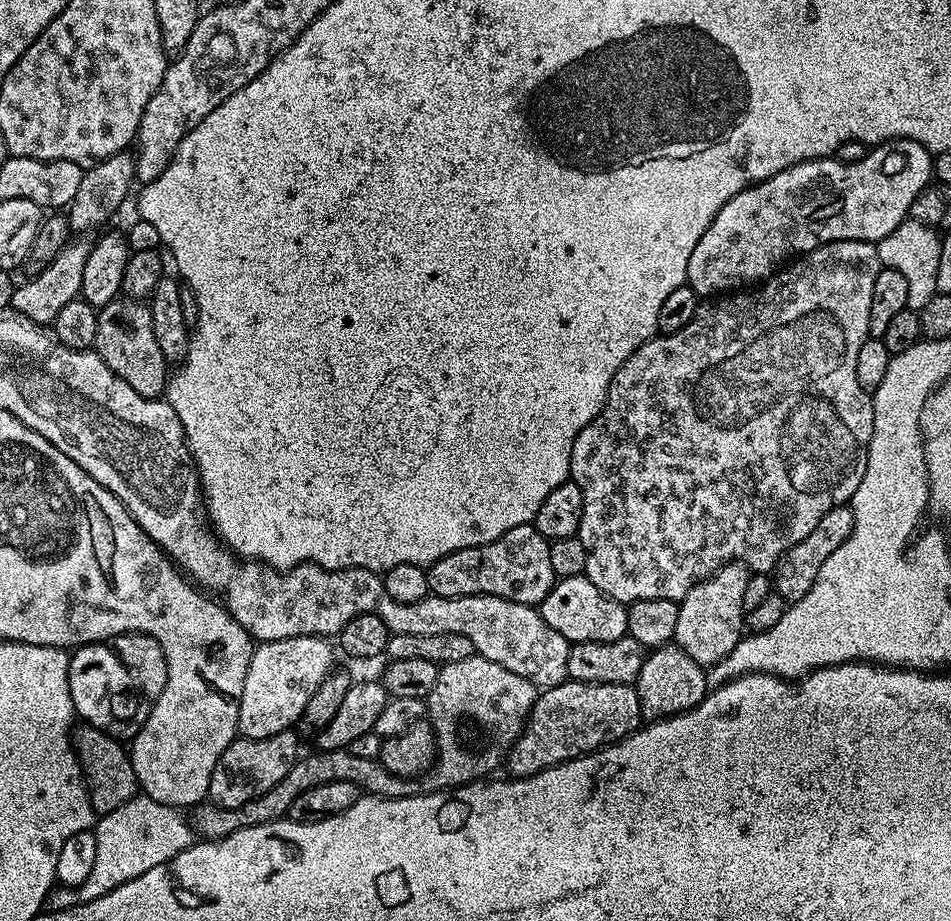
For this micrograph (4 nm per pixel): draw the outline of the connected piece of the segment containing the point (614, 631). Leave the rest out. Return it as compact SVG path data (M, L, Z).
M566 576L557 579L556 585L546 594L546 598L538 605L538 611L546 626L551 626L553 630L558 630L562 638L568 640L569 645L581 644L582 642L614 642L618 638L628 635L628 610L625 605L602 594L594 582L590 582L587 576Z

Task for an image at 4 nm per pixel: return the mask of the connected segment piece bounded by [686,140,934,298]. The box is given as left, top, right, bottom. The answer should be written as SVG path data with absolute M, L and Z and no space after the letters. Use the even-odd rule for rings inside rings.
M893 140L877 144L865 151L861 160L849 164L835 158L803 160L801 164L792 164L770 179L744 188L737 196L730 198L730 202L726 202L722 210L718 210L706 234L698 238L694 254L690 254L687 287L693 288L701 298L712 298L717 294L763 281L771 277L789 258L813 252L823 244L839 240L880 241L909 219L908 211L914 198L918 198L918 194L929 187L933 176L933 153L913 140Z

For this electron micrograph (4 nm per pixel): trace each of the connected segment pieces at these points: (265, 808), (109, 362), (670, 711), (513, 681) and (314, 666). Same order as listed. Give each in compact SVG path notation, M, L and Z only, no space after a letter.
M342 748L329 752L312 750L309 756L301 755L286 774L286 778L282 778L278 786L266 790L266 794L237 808L223 808L211 802L195 805L190 812L190 823L197 837L204 840L221 840L223 836L229 836L243 828L285 819L288 807L292 805L294 798L298 798L298 794L306 794L306 790L311 790L313 786L322 786L325 782L354 782L354 786L360 789L361 793L386 798L414 796L421 791L419 779L396 776L386 770L386 766L380 763L379 759L358 758Z
M117 298L96 313L98 330L94 351L100 355L102 362L132 387L142 398L151 400L163 397L170 379L170 362L162 354L162 346L158 346L158 338L154 338L152 329L152 309L144 302L129 302Z
M675 642L651 649L645 655L634 687L640 699L641 717L648 722L667 720L670 716L697 708L710 691L705 667L694 662L694 658L690 658L690 654L686 654L686 650L682 650Z
M479 654L462 658L462 662L439 665L440 673L434 682L434 690L426 698L426 720L436 735L436 763L423 777L423 786L429 792L439 792L450 788L460 788L464 784L483 781L491 777L496 767L505 763L512 748L512 742L524 730L524 725L532 714L532 707L538 695L536 685L526 678L490 662Z
M299 636L265 640L255 645L238 697L239 735L243 739L270 738L289 731L299 721L314 690L333 671L332 648L328 644L331 643L323 636Z

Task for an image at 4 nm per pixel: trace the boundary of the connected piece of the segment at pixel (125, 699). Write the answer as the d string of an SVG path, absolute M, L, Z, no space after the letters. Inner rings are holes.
M107 643L79 645L68 658L68 681L72 707L83 723L121 742L131 742L136 737L146 715L145 709L140 709L142 697L130 674Z

